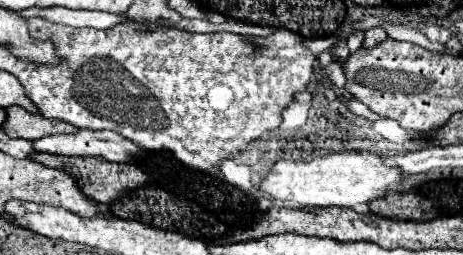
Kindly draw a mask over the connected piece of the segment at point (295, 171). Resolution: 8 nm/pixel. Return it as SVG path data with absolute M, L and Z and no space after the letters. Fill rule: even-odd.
M342 151L312 161L276 161L260 189L274 199L292 201L300 207L354 207L384 197L390 185L402 183L406 177L406 173L386 167L384 159L376 153Z

